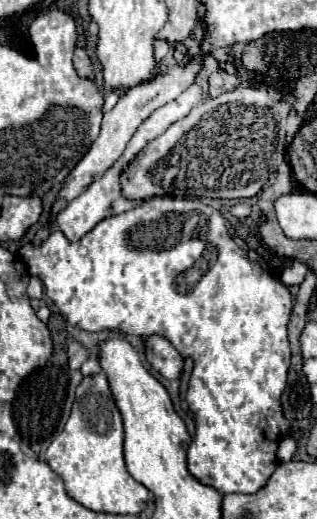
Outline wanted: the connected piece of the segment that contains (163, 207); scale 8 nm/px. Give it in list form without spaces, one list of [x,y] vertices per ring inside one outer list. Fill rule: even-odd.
[[[152,197],[146,199],[142,205],[122,213],[122,215],[112,215],[106,217],[104,221],[100,221],[90,233],[86,233],[78,243],[70,243],[60,231],[50,233],[50,237],[40,245],[34,247],[30,243],[26,243],[20,251],[18,251],[20,259],[24,261],[28,273],[38,275],[46,287],[46,295],[54,301],[54,305],[62,311],[62,315],[72,323],[78,325],[80,329],[86,331],[122,331],[128,335],[138,335],[142,339],[152,337],[152,335],[160,335],[164,339],[168,339],[176,351],[182,357],[192,357],[194,359],[194,371],[192,371],[192,379],[188,383],[188,393],[186,393],[186,403],[190,407],[190,411],[194,413],[194,421],[196,421],[196,435],[188,447],[188,471],[192,473],[192,477],[196,477],[202,485],[210,485],[214,487],[218,493],[226,495],[226,493],[256,493],[260,491],[268,479],[272,477],[272,473],[276,471],[278,465],[278,443],[282,437],[288,435],[290,431],[290,423],[284,419],[282,413],[282,391],[286,387],[286,373],[290,367],[290,345],[288,345],[288,321],[294,313],[294,299],[292,293],[288,289],[288,285],[284,285],[280,279],[276,279],[272,273],[268,273],[264,267],[254,267],[250,263],[250,259],[246,257],[246,253],[234,243],[234,239],[230,237],[224,217],[212,209],[210,205],[204,205],[196,199],[176,199],[176,197]],[[130,237],[134,239],[136,245],[174,245],[170,249],[134,249],[130,245]]]

